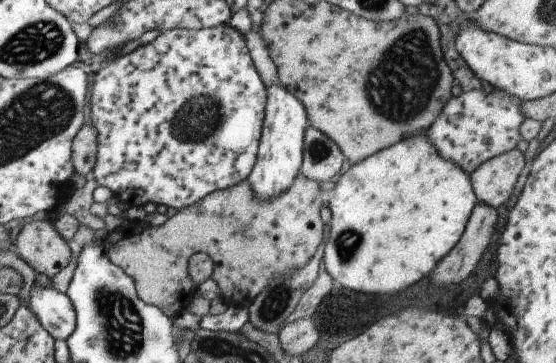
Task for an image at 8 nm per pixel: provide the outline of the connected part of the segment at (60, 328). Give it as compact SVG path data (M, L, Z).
M33 284L27 307L53 339L63 340L75 329L75 313L65 293Z

